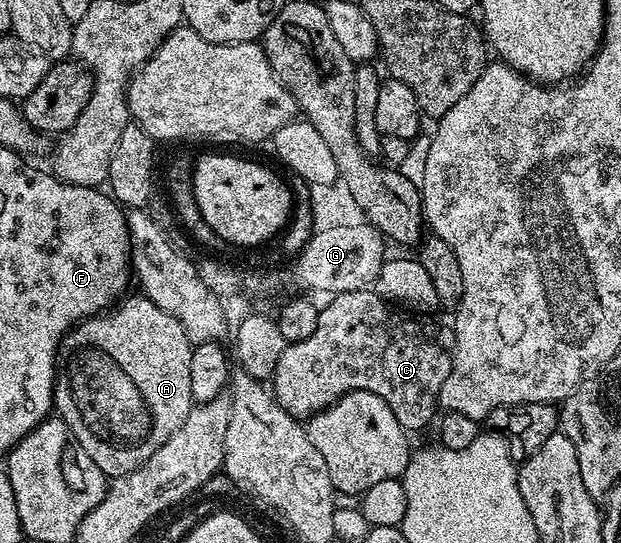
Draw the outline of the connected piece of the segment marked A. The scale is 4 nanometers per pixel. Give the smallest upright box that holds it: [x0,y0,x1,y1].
[53,294,195,477]

